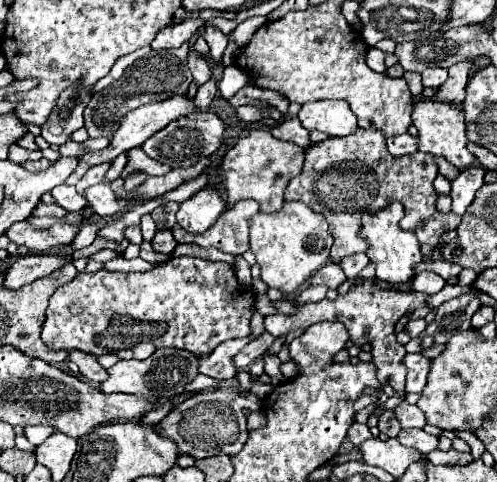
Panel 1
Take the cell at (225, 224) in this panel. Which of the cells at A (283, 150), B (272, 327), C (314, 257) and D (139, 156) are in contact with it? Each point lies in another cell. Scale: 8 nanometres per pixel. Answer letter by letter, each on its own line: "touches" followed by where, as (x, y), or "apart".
A: touches (246, 198)
B: apart
C: touches (248, 229)
D: apart

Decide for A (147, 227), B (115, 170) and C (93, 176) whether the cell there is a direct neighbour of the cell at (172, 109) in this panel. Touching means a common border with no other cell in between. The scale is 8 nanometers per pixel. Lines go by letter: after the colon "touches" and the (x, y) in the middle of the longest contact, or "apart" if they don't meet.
A: apart
B: touches (119, 154)
C: touches (89, 168)

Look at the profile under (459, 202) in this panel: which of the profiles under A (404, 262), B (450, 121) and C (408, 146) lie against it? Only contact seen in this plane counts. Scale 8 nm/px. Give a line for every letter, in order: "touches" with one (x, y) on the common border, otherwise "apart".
A: apart
B: touches (467, 166)
C: apart

